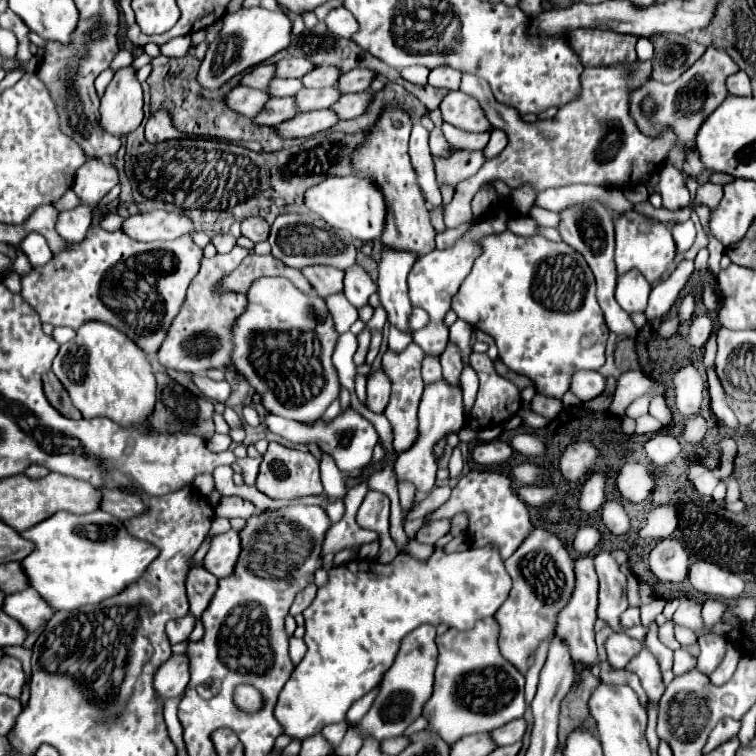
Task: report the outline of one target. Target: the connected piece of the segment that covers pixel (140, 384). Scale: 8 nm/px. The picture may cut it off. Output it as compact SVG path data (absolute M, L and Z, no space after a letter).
M86 323L76 331L76 339L72 339L72 343L64 343L54 359L52 371L54 375L62 381L62 385L66 387L74 407L78 407L82 411L82 415L86 419L92 417L108 417L112 421L116 421L118 425L144 425L148 423L148 415L154 409L156 403L156 381L154 381L154 373L150 367L150 357L144 355L144 351L140 351L140 347L134 345L132 339L128 339L122 331L116 331L116 327L108 327L106 323Z

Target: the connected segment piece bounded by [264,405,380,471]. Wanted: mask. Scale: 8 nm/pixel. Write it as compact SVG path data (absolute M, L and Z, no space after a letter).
M352 405L348 409L344 409L332 421L318 419L316 423L296 423L290 419L282 419L278 415L270 415L270 411L266 411L264 421L266 421L268 431L272 431L292 443L300 443L300 445L316 443L324 453L328 453L336 461L340 471L356 471L356 469L368 467L372 461L372 451L374 451L376 443L380 441L374 425L368 419L364 419Z

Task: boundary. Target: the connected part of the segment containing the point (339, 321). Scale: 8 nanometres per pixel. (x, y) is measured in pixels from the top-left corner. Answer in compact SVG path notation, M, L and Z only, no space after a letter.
M334 295L334 299L326 299L328 309L334 317L334 325L338 333L346 333L350 331L352 323L358 319L358 311L348 303L348 299L344 295Z

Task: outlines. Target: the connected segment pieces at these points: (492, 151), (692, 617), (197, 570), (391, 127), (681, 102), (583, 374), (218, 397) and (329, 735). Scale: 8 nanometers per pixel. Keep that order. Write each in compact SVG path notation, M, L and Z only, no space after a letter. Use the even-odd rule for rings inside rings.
M494 129L494 131L492 131L492 135L490 135L490 143L488 143L488 145L486 145L486 149L484 149L486 159L496 157L496 155L506 147L506 143L508 143L506 133L504 133L502 129Z
M682 597L682 599L680 599L680 607L676 609L672 621L674 621L676 625L684 625L684 627L696 631L696 629L702 627L700 609L702 609L702 605L698 605L698 603L694 603L694 601Z
M196 565L186 579L186 589L188 589L188 601L190 601L190 613L200 619L202 613L206 611L212 595L216 593L218 579L210 573L204 571L202 565Z
M386 109L380 117L378 125L370 131L368 139L358 147L358 151L352 155L352 165L356 173L374 179L380 189L384 191L384 197L388 201L388 217L386 217L386 229L382 233L382 245L400 249L400 251L412 251L418 259L424 257L428 251L434 249L434 237L436 231L430 223L430 213L426 209L424 195L420 191L416 173L410 163L408 155L408 139L410 139L412 119L408 113L400 109ZM400 123L400 127L396 127Z
M708 47L706 53L688 71L684 71L674 83L664 85L660 81L654 81L652 77L648 77L640 89L632 89L630 91L630 115L632 115L634 123L638 123L640 131L646 133L648 137L650 135L656 137L654 129L658 129L658 133L662 129L672 131L676 135L676 141L670 147L666 159L668 159L668 163L682 167L684 161L688 161L696 153L696 131L700 129L700 123L704 123L704 119L728 97L726 79L728 79L728 75L732 75L736 71L738 71L738 67L726 51L718 51L716 47ZM646 95L652 95L656 99L656 115L654 115L652 123L648 123L640 111L640 101Z
M576 371L570 381L570 391L580 399L580 401L590 401L598 397L604 391L606 377L602 377L598 371Z
M194 375L194 383L198 385L198 389L212 401L222 401L226 403L228 397L232 395L232 387L228 381L212 381L204 375Z
M336 723L336 725L328 725L328 727L324 727L322 729L322 735L324 735L324 739L332 745L332 749L336 751L338 749L338 745L342 743L342 737L344 737L344 733L346 733L346 723Z

